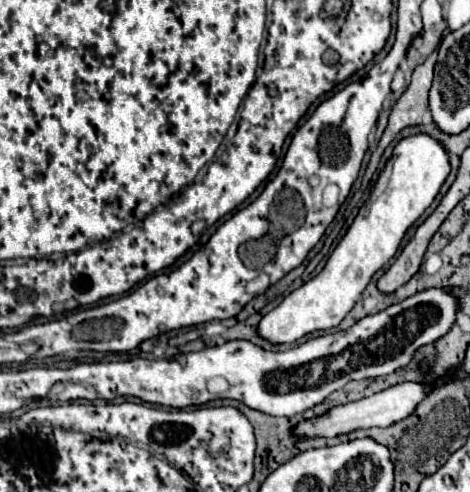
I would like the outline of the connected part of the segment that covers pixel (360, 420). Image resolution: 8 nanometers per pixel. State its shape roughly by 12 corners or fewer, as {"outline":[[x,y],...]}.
{"outline":[[395,384],[321,418],[295,434],[333,438],[407,418],[431,386]]}

